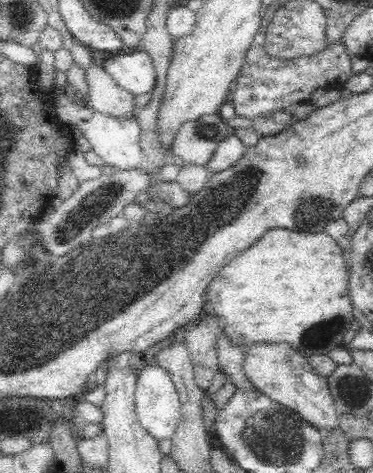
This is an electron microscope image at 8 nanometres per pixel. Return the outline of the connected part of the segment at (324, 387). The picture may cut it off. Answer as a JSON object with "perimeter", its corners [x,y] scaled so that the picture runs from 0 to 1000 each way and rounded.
{"perimeter":[[[764,725],[668,729],[657,738],[649,786],[686,825],[802,873],[812,890],[839,899],[850,909],[869,905],[882,915],[906,907],[912,871],[895,856],[874,797],[839,782],[818,748],[794,742],[780,729]]]}

